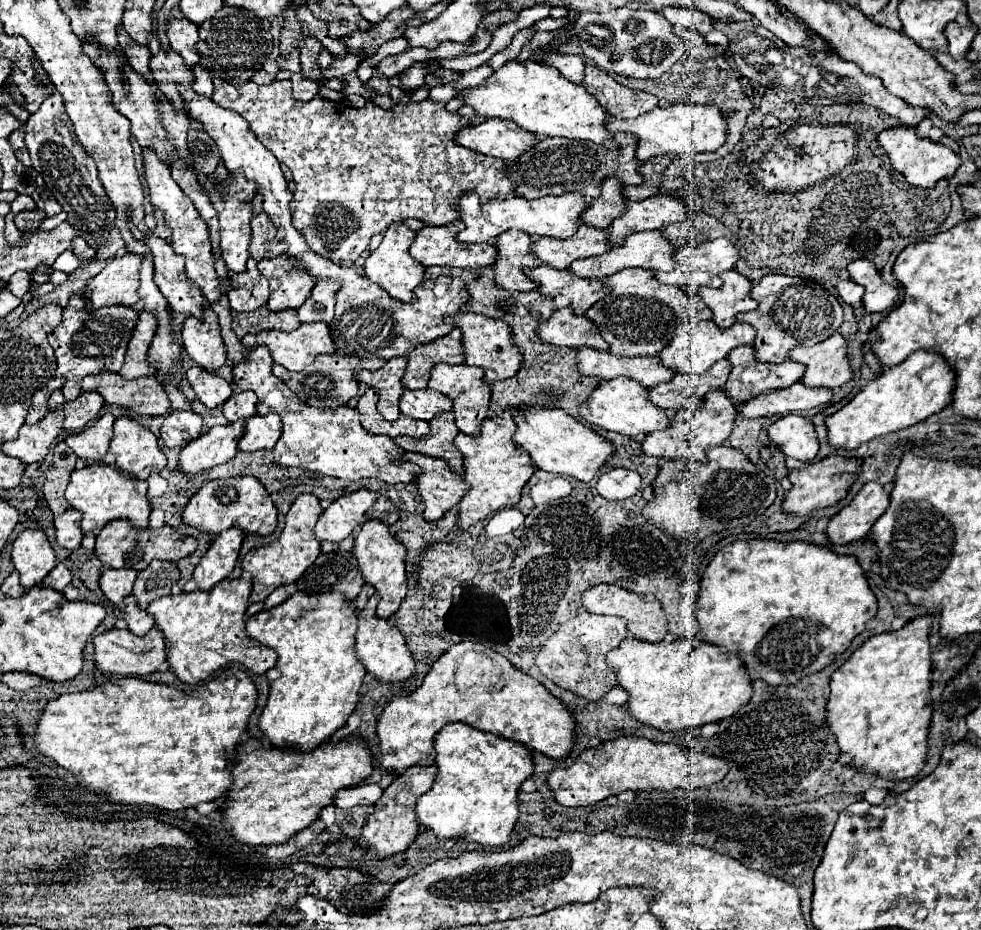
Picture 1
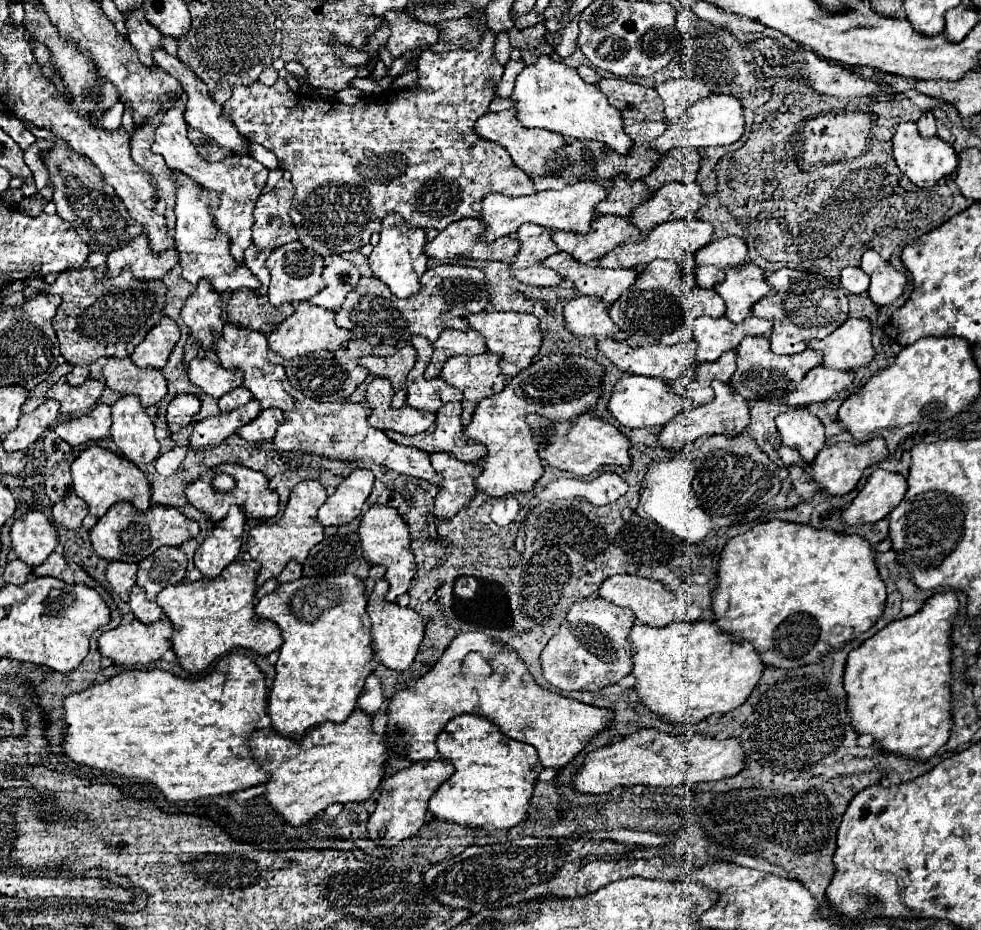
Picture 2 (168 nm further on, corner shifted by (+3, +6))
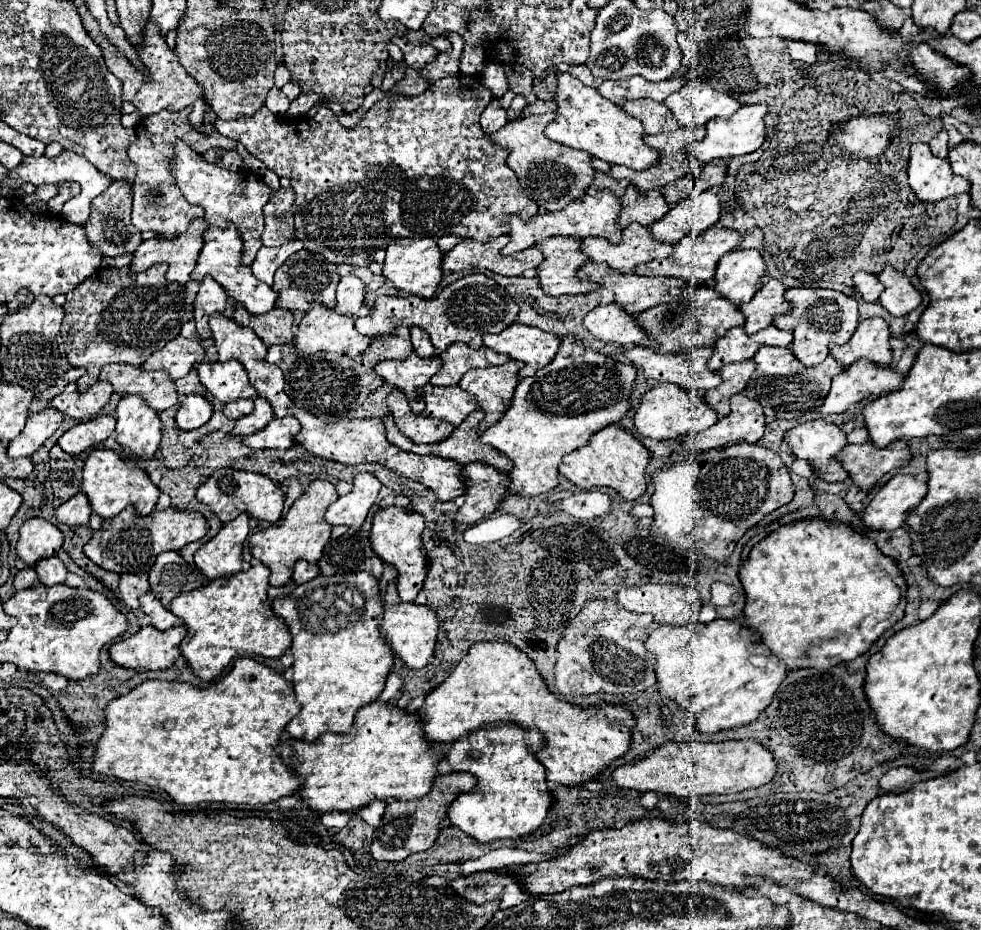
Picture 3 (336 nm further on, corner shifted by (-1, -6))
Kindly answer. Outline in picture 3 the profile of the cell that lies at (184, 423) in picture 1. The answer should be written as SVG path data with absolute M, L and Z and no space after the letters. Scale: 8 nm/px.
M189 394L177 410L175 424L179 430L185 430L185 432L197 430L209 422L211 414L213 414L213 408L211 408L209 400L205 400L203 396L197 396L197 394Z

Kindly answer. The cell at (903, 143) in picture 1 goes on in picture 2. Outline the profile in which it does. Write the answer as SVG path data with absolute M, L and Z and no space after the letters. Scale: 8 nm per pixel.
M913 122L899 124L899 128L893 136L893 156L895 156L899 170L919 188L931 188L941 178L951 176L953 170L957 168L957 154L953 150L953 146L943 142L937 136L921 138L917 132L917 124L913 124Z

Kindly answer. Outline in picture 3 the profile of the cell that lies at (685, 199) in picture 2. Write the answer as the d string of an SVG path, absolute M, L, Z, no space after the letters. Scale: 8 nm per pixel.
M705 190L697 196L679 200L663 218L651 224L653 240L673 244L681 236L693 232L695 236L717 224L721 216L721 204L715 190Z

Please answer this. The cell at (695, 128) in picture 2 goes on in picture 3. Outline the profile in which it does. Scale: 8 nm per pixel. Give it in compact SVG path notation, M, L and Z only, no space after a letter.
M747 104L747 106L741 106L731 118L711 118L705 124L705 130L707 130L705 138L701 142L689 144L691 156L697 158L699 162L709 162L713 158L731 160L735 156L755 152L765 140L765 122L763 122L765 114L767 114L765 104Z

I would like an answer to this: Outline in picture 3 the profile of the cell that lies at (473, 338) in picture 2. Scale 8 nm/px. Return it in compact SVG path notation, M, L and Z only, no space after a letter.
M455 342L441 356L441 370L431 378L433 386L453 386L471 368L487 368L509 362L509 356L497 354L491 348L473 350L467 344Z

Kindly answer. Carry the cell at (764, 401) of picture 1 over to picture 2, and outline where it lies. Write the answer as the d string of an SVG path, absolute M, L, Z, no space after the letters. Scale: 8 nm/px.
M817 366L797 384L797 390L787 394L781 402L791 406L807 406L813 402L817 404L825 402L837 392L851 386L853 378L855 378L855 370L841 372L841 370L829 370L825 366Z

